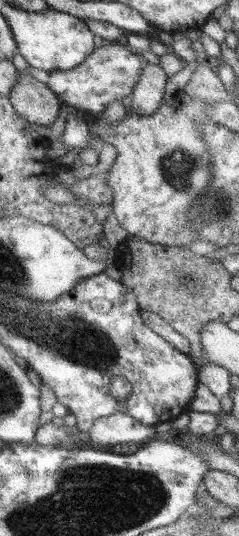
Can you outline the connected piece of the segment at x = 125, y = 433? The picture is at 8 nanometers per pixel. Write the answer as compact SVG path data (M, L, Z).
M121 412L96 419L89 433L92 441L104 445L140 443L140 441L150 441L154 435L158 435L154 425L140 424Z

